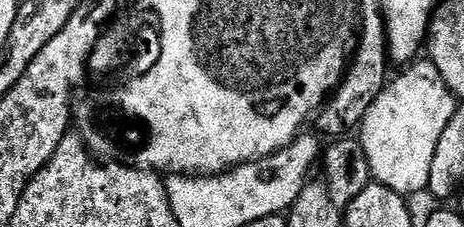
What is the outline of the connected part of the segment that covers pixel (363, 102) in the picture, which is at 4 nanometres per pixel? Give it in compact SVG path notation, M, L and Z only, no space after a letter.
M387 29L381 32L362 32L357 36L357 43L353 48L353 59L344 71L342 81L334 92L330 93L325 107L318 113L318 131L327 138L343 138L348 135L347 124L358 125L363 119L369 101L389 83L389 57L387 55Z

